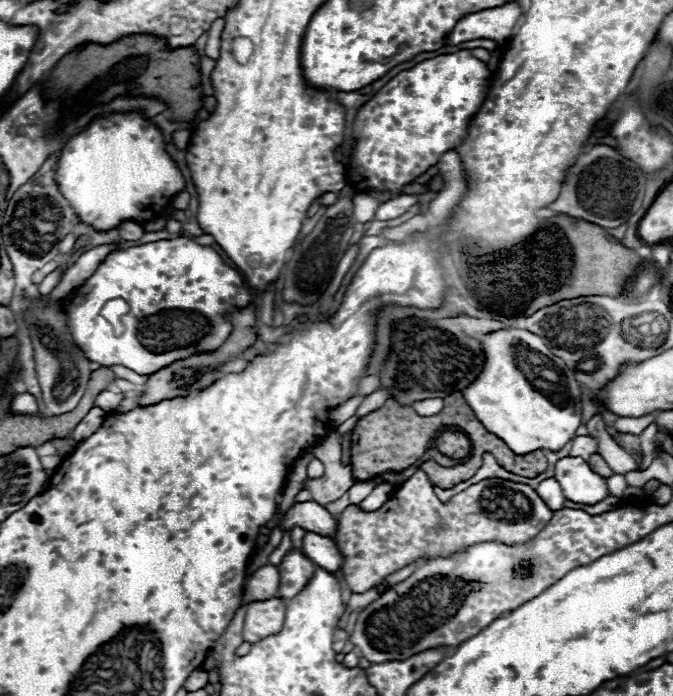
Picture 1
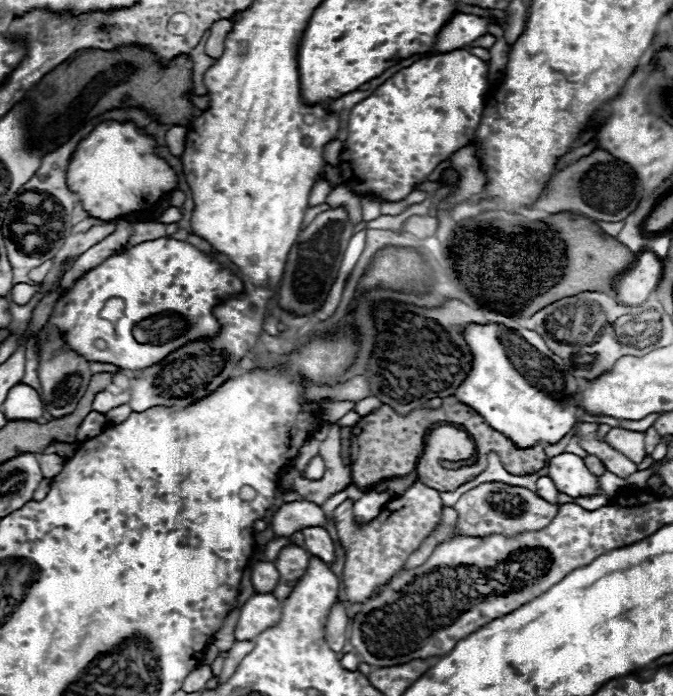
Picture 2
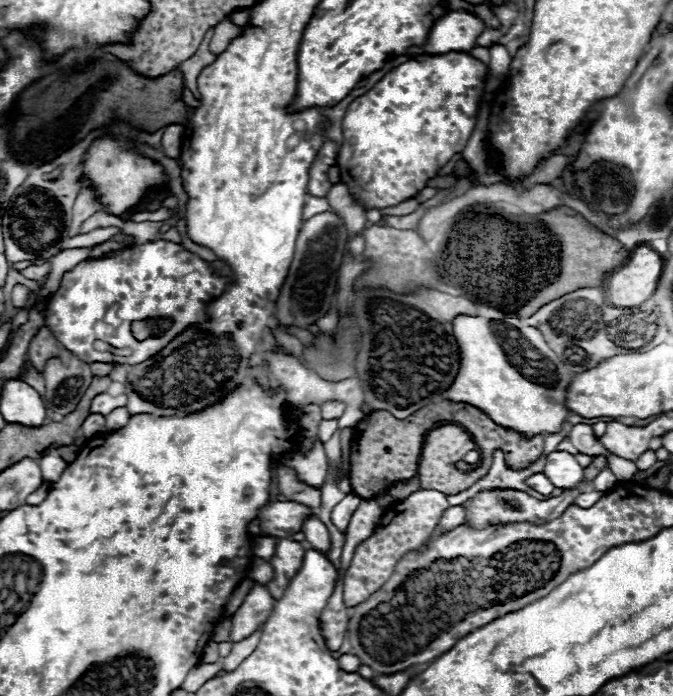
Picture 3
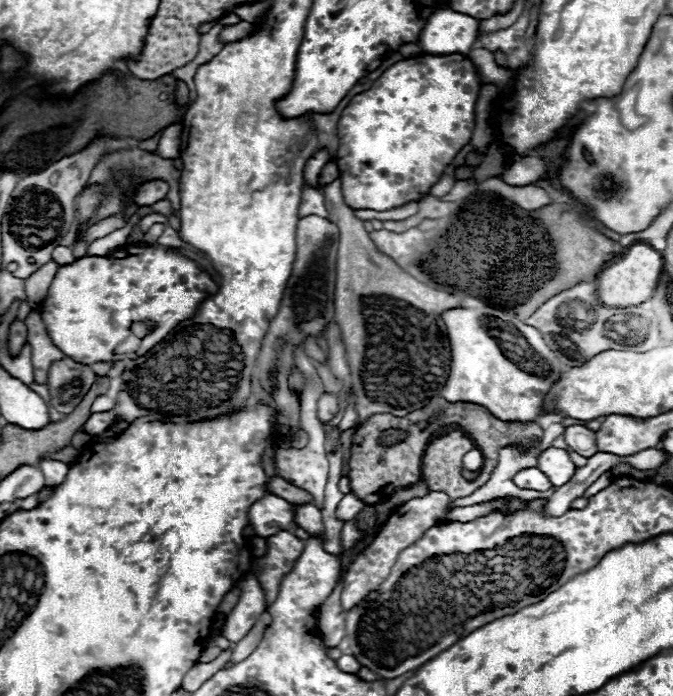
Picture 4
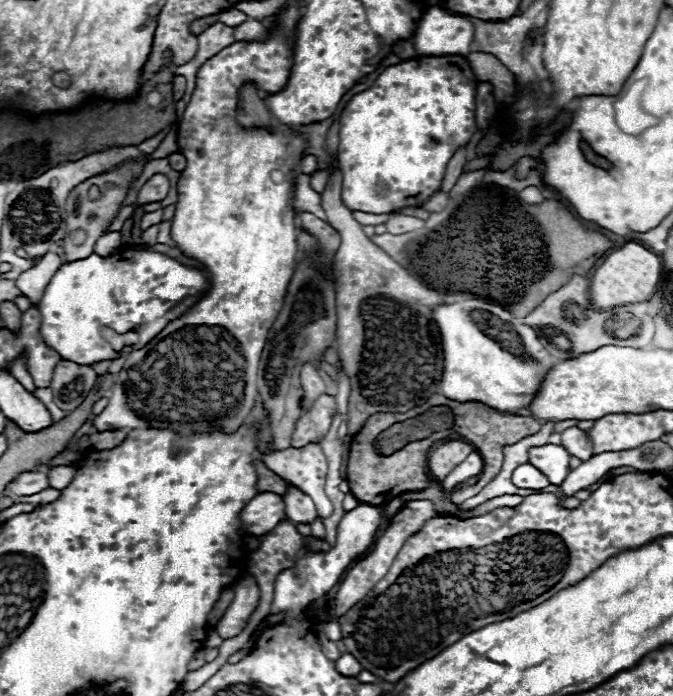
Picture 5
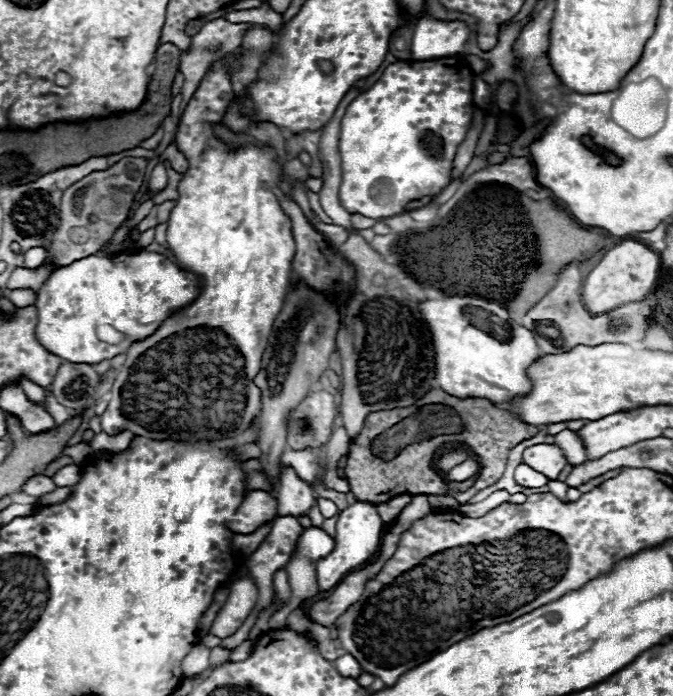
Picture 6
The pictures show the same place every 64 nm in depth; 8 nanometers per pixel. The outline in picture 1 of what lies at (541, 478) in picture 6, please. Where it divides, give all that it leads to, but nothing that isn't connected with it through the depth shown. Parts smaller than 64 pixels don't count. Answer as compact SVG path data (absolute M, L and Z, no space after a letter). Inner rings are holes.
M548 478L548 480L542 480L536 488L536 492L542 496L542 500L548 504L550 510L562 510L564 508L564 494L562 494L562 488L560 484L554 480L554 478Z

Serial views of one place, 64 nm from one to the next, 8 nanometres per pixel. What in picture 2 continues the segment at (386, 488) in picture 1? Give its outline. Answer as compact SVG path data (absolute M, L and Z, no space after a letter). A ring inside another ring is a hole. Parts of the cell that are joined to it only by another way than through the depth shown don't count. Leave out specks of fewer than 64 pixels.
M370 490L366 492L356 504L354 504L354 514L358 520L372 520L374 516L378 516L378 512L384 508L384 504L388 502L390 498L390 492L376 492L376 490Z

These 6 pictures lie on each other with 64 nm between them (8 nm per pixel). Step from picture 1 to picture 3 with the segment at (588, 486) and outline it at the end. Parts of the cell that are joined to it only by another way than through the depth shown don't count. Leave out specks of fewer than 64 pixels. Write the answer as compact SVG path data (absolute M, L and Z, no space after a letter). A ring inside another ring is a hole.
M552 452L546 456L544 474L556 488L574 490L580 482L584 482L584 468L576 462L570 452Z

